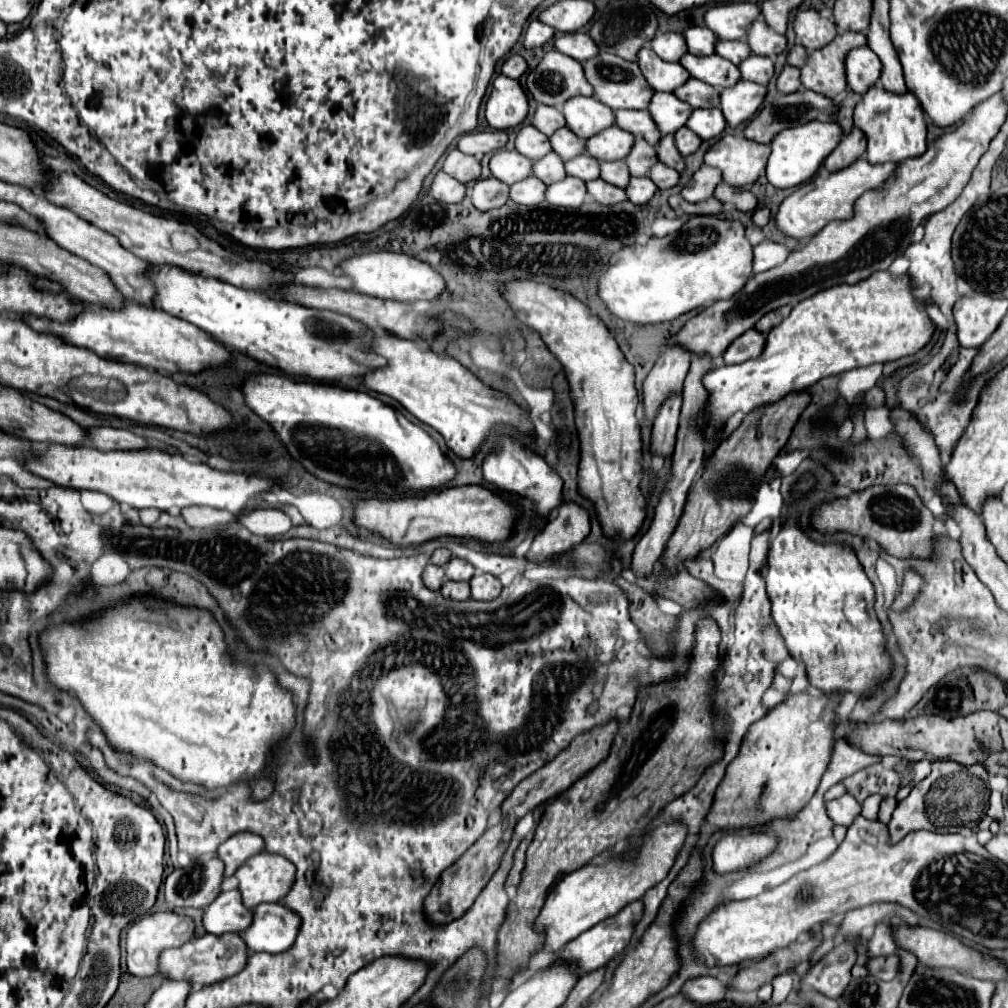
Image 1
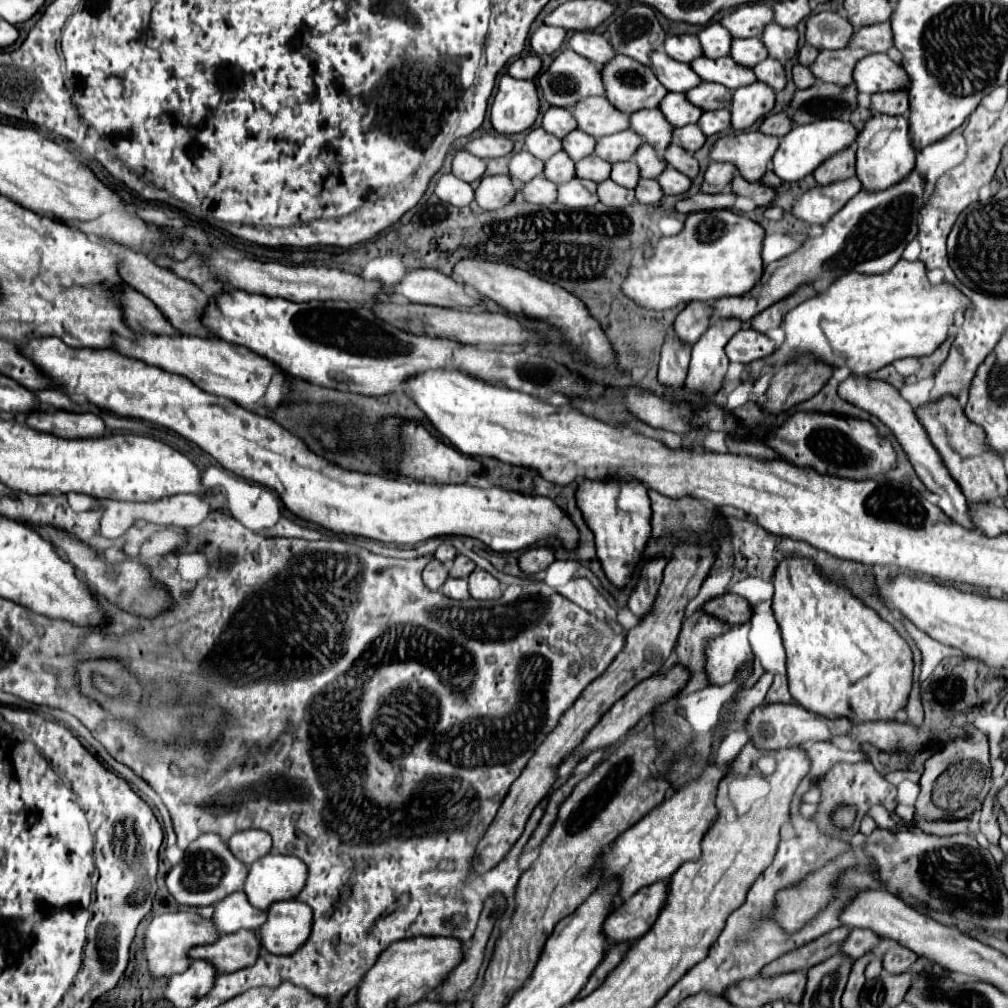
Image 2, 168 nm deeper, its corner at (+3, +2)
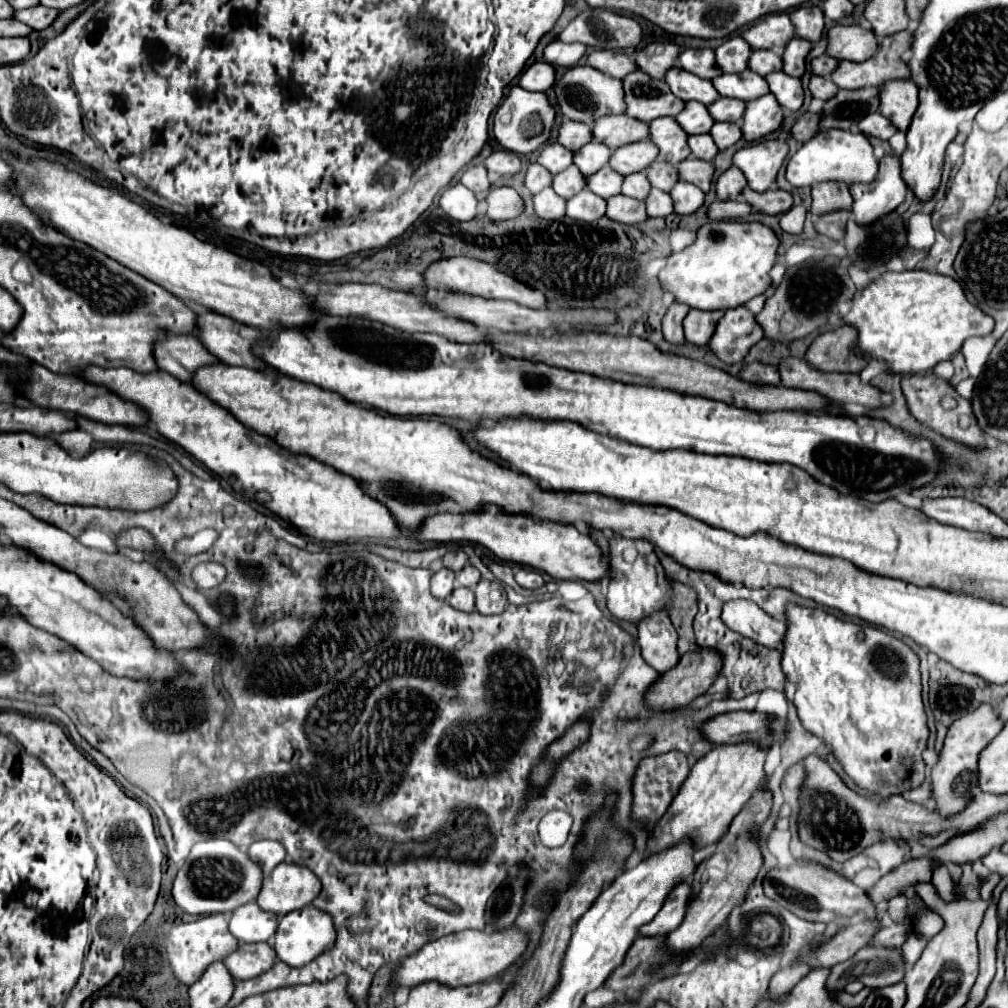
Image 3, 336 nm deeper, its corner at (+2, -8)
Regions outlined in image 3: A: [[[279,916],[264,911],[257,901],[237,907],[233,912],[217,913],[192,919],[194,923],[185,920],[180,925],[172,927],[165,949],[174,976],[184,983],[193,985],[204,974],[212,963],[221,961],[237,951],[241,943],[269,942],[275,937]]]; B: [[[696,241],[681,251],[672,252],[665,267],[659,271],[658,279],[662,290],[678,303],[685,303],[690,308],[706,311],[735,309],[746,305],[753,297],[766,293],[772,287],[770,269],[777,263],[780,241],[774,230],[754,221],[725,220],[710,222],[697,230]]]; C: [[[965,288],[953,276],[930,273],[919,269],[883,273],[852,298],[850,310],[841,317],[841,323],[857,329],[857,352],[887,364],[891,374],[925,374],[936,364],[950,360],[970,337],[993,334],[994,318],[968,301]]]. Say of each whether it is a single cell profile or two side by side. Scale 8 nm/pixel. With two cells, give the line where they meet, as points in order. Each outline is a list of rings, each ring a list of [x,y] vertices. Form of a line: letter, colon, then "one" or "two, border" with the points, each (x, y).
A: two, border (231, 912), (228, 929), (240, 943)
B: one
C: one

